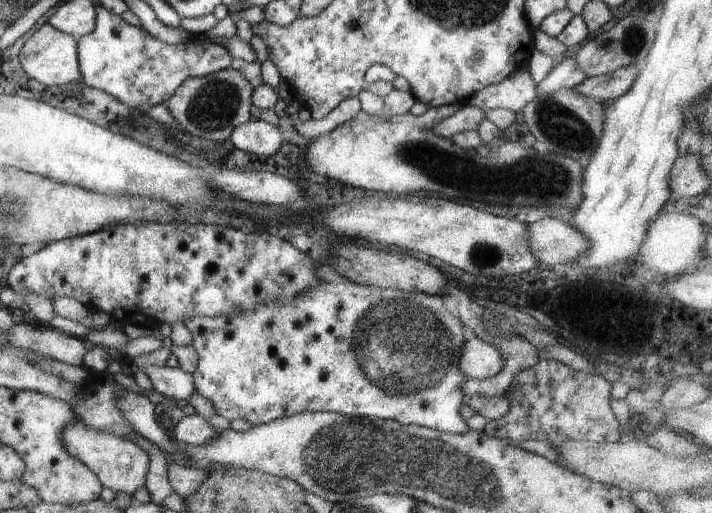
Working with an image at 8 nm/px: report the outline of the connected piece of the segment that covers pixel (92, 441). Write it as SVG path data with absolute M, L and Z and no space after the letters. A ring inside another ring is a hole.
M77 417L77 422L71 422L63 428L61 444L69 456L83 461L83 464L95 474L102 487L107 487L114 493L123 492L127 496L132 496L145 482L149 466L148 454L121 436L89 428Z

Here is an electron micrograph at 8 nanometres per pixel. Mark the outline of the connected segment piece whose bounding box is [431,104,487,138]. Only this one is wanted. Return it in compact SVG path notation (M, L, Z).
M464 104L460 106L449 118L444 118L441 122L437 122L431 132L441 136L441 138L450 138L457 132L464 130L479 130L483 120L487 118L483 108L475 108Z

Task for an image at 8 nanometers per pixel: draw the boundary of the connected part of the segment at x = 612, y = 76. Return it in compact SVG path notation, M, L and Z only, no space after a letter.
M631 64L610 72L609 74L597 75L594 77L585 77L581 84L572 88L575 94L587 96L596 101L615 100L621 94L625 94L639 70L640 64Z

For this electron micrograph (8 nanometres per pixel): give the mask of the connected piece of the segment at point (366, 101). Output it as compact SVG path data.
M363 88L356 97L363 112L367 112L371 116L377 116L381 120L385 120L389 116L409 113L409 109L415 101L411 91L402 92L395 89L391 89L391 92L380 97Z

